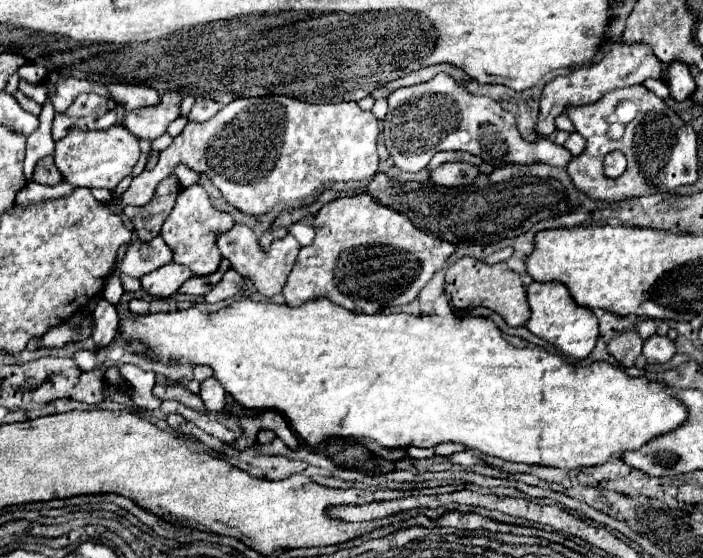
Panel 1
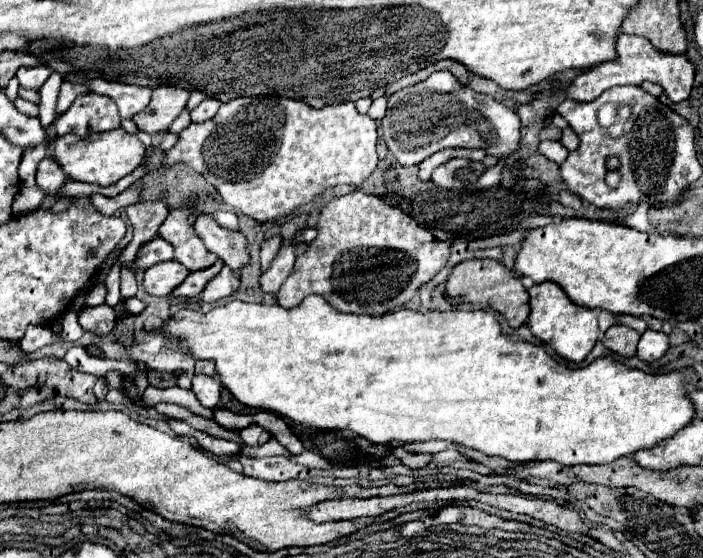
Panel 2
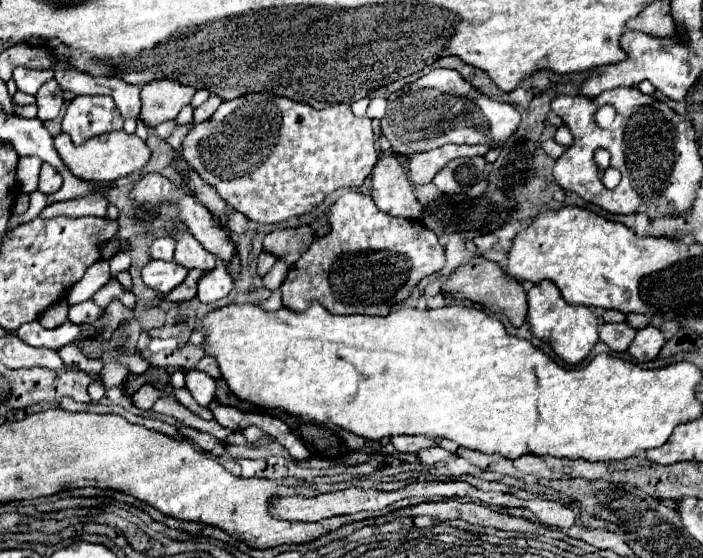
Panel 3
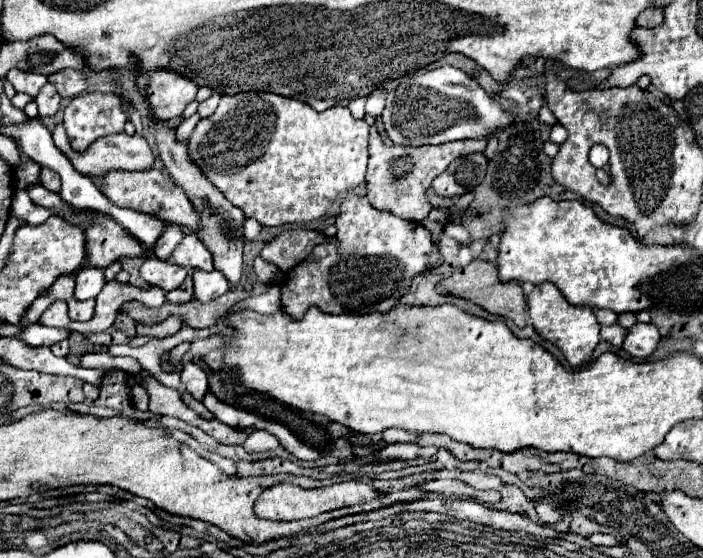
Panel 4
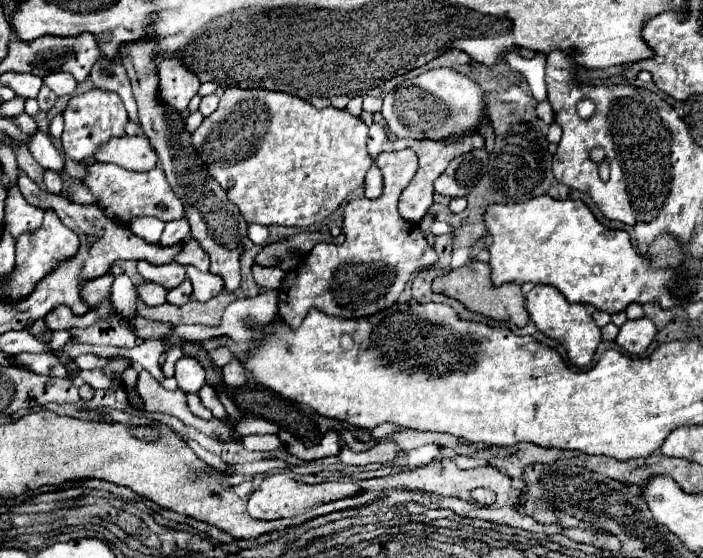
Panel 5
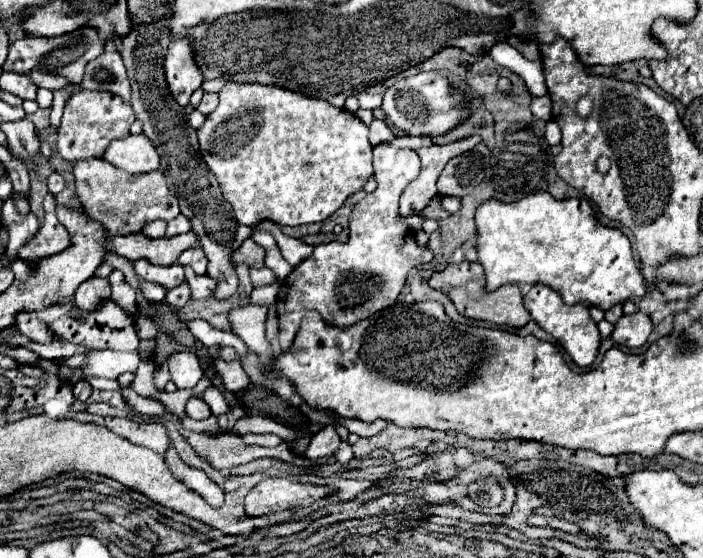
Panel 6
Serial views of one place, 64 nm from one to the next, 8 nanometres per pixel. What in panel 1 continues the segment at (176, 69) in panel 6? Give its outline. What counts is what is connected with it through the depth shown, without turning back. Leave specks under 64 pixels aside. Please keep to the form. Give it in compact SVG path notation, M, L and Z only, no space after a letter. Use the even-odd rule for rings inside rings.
M164 92L162 102L152 108L138 108L122 116L120 124L126 126L138 138L154 140L162 136L170 122L174 122L180 114L182 96L178 92Z

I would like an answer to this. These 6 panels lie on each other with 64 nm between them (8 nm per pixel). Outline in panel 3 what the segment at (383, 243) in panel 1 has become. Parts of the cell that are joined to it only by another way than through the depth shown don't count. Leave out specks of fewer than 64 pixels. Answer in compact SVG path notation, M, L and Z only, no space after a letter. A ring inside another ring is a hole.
M356 190L344 192L330 206L328 226L330 226L330 234L316 238L312 242L312 246L308 248L308 252L300 256L300 260L294 264L294 268L290 268L284 284L280 286L282 306L286 306L290 310L304 310L308 302L318 300L332 314L382 316L384 312L388 312L390 306L406 300L422 278L436 274L446 264L444 246L432 230L424 228L424 224L420 224L418 220L396 218L392 214L378 210L372 196L360 194Z

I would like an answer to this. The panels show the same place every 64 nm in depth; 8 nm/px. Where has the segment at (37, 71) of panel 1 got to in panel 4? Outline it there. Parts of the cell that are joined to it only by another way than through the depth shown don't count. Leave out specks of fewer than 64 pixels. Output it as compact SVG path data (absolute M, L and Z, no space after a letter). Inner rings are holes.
M12 70L12 72L8 72L6 78L14 84L16 92L26 92L30 96L36 96L38 90L48 82L48 76L34 74L34 72L24 72L24 70Z

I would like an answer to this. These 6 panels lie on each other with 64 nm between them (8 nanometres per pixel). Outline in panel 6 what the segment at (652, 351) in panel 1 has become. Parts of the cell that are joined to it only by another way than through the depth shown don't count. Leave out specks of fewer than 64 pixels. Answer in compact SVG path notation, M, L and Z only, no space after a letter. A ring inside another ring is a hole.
M642 312L622 316L612 332L612 340L620 346L626 346L626 348L640 348L646 344L652 328L654 326L652 326L650 318Z

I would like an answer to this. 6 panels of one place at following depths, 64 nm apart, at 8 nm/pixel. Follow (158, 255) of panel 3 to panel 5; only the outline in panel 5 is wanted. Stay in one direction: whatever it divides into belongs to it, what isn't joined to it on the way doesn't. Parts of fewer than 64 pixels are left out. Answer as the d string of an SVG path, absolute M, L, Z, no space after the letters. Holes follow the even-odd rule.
M174 220L174 222L166 224L160 244L162 246L176 246L176 244L180 244L180 240L186 240L188 236L190 236L190 224L186 220Z

